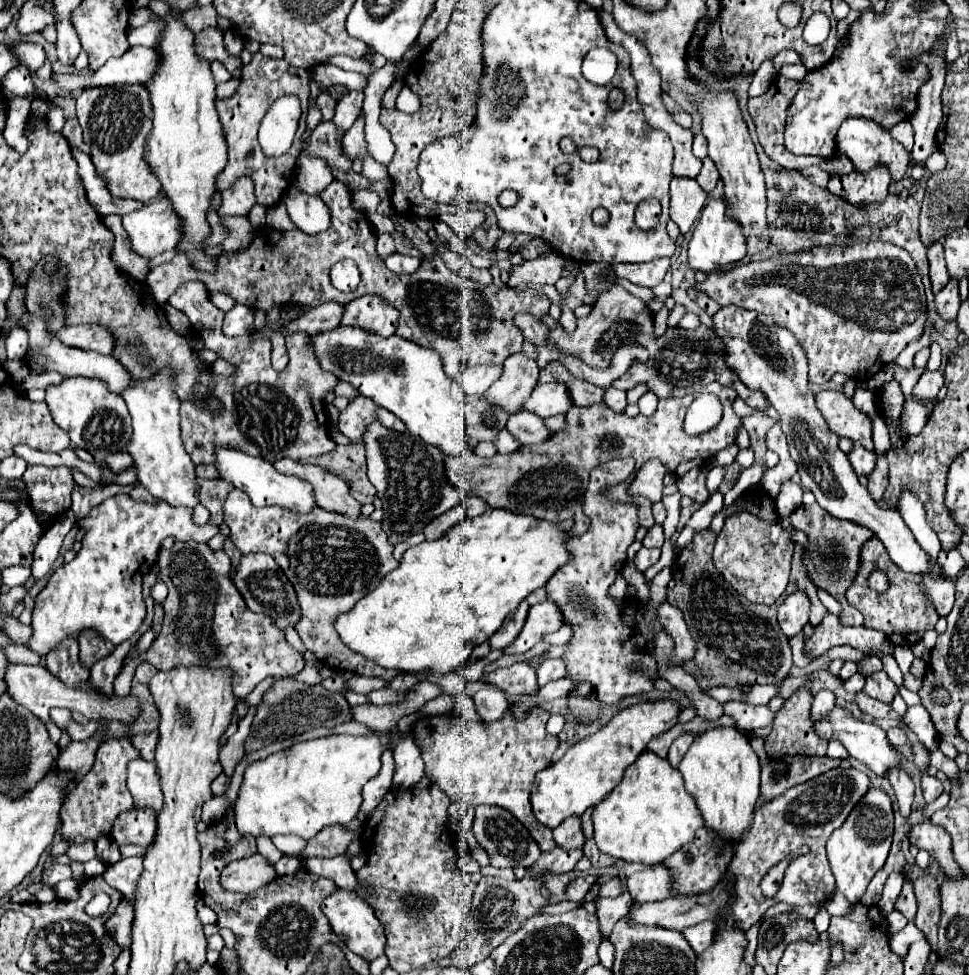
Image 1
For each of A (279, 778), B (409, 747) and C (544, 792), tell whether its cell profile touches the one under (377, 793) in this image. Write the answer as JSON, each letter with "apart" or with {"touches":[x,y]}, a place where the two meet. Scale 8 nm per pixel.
{"A":{"touches":[371,779]},"B":{"touches":[394,767]},"C":"apart"}

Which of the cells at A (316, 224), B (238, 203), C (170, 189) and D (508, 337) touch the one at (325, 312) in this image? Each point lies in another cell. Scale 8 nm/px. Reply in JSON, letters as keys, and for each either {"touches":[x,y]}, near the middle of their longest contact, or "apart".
{"A":"apart","B":"apart","C":"apart","D":{"touches":[326,302]}}

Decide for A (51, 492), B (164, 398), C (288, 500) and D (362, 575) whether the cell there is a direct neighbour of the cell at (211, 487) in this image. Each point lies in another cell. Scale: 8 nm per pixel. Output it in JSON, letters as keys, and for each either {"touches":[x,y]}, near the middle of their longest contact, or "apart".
{"A":"apart","B":{"touches":[198,490]},"C":{"touches":[227,481]},"D":{"touches":[223,504]}}

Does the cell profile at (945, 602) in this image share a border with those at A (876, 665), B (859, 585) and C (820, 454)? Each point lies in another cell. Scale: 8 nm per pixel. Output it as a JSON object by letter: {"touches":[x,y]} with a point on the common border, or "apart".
{"A":"apart","B":{"touches":[929,598]},"C":{"touches":[933,577]}}

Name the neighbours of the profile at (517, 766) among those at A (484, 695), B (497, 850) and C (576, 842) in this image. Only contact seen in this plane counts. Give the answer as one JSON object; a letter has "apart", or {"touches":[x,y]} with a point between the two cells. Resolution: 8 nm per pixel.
{"A":{"touches":[495,721]},"B":{"touches":[518,821]},"C":{"touches":[553,838]}}

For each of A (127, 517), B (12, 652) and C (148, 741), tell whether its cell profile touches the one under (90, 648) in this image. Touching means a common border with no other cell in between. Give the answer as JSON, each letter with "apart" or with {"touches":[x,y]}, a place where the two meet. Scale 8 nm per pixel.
{"A":{"touches":[99,634]},"B":"apart","C":"apart"}

